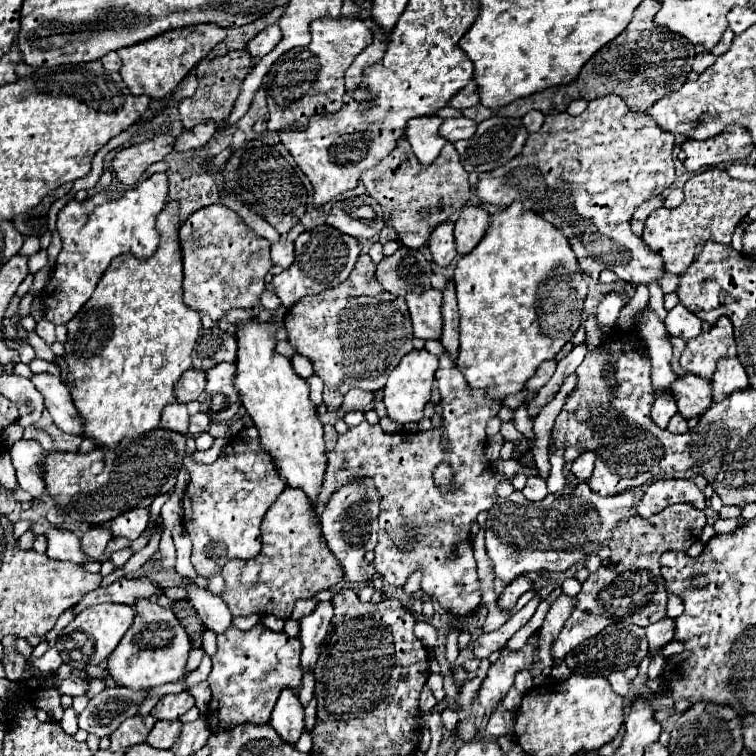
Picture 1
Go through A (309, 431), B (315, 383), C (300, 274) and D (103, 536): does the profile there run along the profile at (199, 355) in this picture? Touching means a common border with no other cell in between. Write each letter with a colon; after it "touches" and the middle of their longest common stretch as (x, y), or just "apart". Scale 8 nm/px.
A: touches (237, 347)
B: apart
C: apart
D: apart

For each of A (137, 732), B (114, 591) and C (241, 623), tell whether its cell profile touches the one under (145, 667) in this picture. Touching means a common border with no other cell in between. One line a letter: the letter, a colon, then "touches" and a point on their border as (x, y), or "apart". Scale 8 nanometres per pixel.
A: apart
B: touches (142, 598)
C: apart

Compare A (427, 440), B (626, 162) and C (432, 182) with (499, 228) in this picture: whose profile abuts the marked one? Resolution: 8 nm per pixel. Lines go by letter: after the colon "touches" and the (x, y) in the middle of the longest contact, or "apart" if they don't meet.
A: touches (471, 387)
B: touches (555, 228)
C: apart

